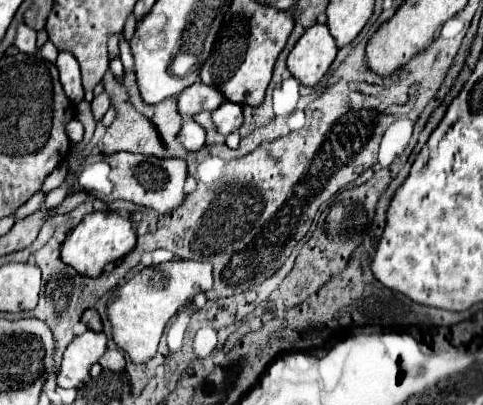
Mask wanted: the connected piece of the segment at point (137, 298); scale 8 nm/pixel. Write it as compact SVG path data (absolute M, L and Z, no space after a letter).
M171 260L159 266L143 268L123 286L113 290L107 314L113 326L115 344L129 354L135 364L151 360L157 352L159 340L163 336L165 324L173 318L185 304L189 304L199 292L213 288L213 266L209 262L195 260Z

